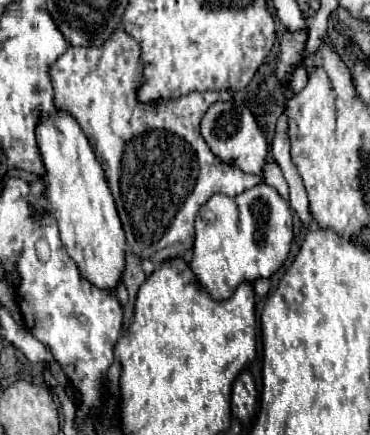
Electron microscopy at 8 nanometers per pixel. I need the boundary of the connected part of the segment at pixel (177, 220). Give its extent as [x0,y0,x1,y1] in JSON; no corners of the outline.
[49,29,261,259]

